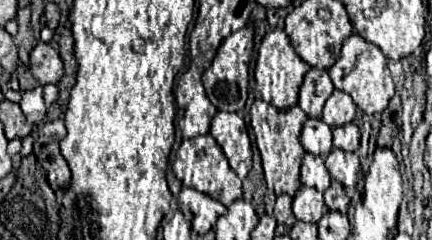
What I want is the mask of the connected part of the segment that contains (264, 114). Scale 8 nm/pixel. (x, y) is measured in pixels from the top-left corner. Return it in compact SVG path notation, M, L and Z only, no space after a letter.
M256 100L250 108L250 124L252 124L254 136L256 136L256 146L262 156L264 174L266 174L266 180L270 180L274 184L276 196L278 194L294 196L300 188L300 162L304 156L304 148L298 138L300 138L302 124L306 120L308 120L308 116L302 112L302 108L298 104L290 106L286 110L280 110L264 100Z

